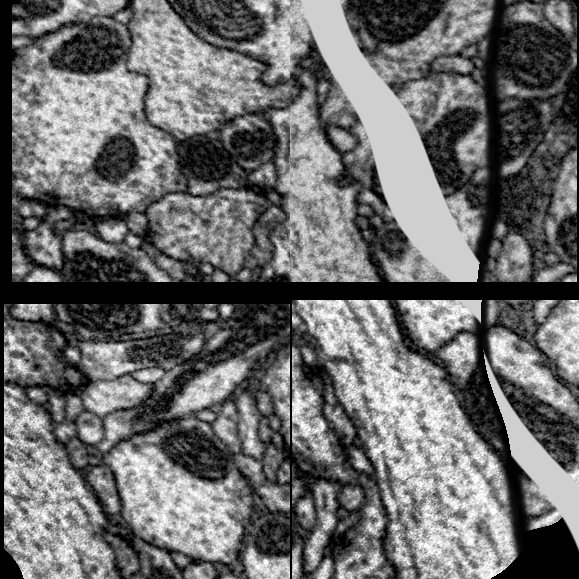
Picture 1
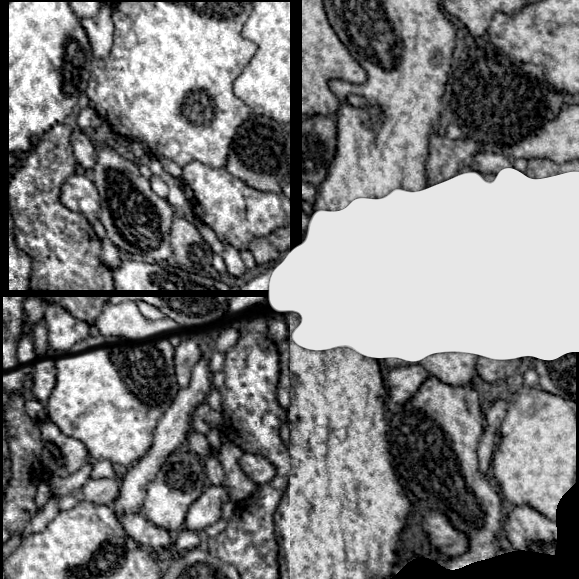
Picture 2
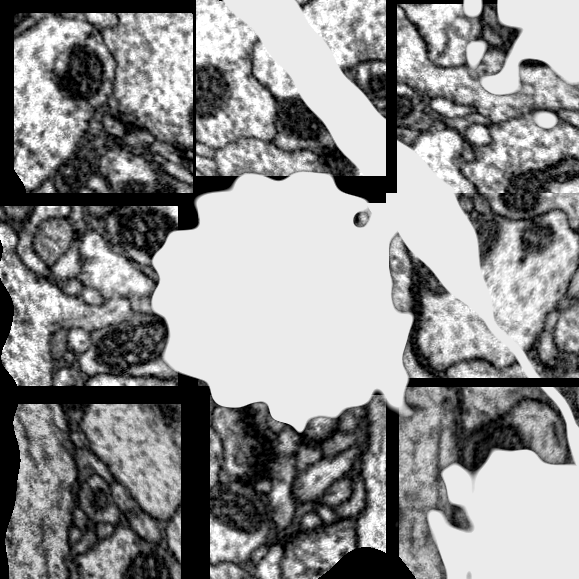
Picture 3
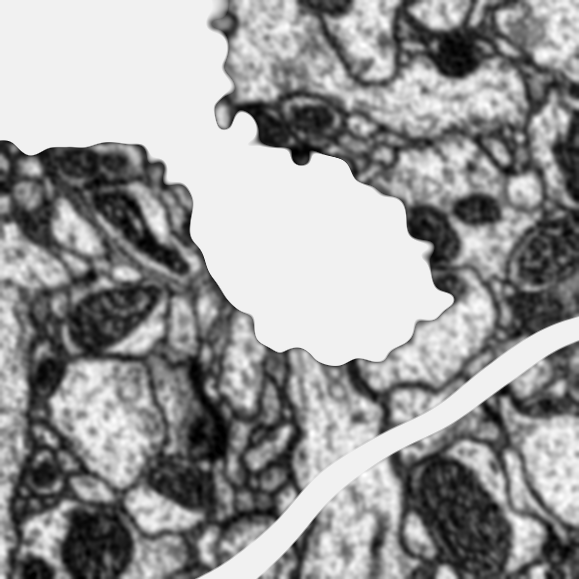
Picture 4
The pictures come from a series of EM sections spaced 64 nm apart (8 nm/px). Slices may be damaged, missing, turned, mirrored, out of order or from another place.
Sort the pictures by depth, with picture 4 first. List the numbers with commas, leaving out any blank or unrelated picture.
4, 3, 1, 2

